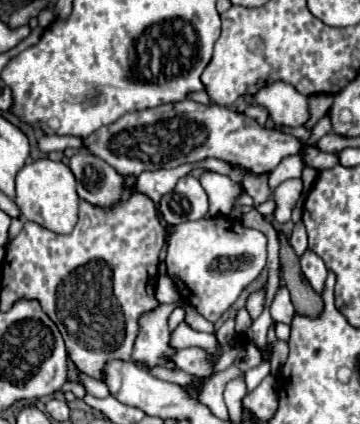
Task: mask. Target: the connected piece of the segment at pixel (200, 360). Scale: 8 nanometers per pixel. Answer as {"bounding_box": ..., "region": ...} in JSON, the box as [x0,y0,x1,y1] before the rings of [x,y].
{"bounding_box":[169,348,211,376],"region":[[[185,348],[177,350],[175,354],[169,356],[173,366],[177,370],[183,370],[187,374],[197,374],[197,376],[209,376],[211,374],[211,364],[207,360],[207,352],[203,348]]]}

